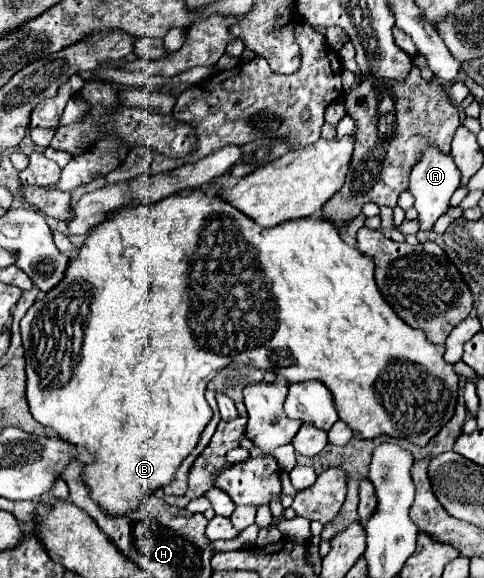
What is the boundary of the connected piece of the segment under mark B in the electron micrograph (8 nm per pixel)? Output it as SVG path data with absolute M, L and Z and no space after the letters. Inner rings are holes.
M195 190L187 196L167 196L155 206L141 204L137 208L125 208L125 212L117 212L117 216L105 220L101 228L93 228L85 244L79 248L79 256L69 262L65 280L61 280L53 292L47 292L41 302L37 300L21 320L21 338L27 362L25 398L31 416L39 424L53 428L59 440L85 448L95 456L95 462L83 468L81 478L89 488L89 496L103 512L109 512L111 516L127 516L129 512L139 510L149 494L173 482L177 468L193 452L201 432L213 416L211 406L205 400L207 382L217 376L221 368L235 360L257 366L261 370L271 370L283 376L289 384L321 380L337 400L339 418L365 440L389 436L405 438L415 446L427 446L429 440L453 418L459 392L459 374L453 370L453 364L445 362L445 348L431 344L423 330L411 328L393 312L393 308L377 290L373 278L373 260L347 246L333 224L319 218L305 218L289 220L277 228L261 228L253 220L245 218L243 212L237 212L237 208L225 204L225 200L219 196L207 196L201 190Z

